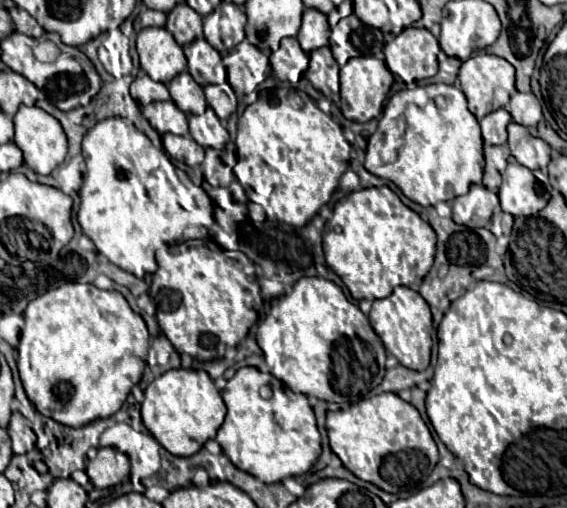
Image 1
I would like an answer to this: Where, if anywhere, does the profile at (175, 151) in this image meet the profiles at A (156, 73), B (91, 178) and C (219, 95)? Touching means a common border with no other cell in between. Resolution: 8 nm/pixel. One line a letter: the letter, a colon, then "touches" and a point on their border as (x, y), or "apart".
A: apart
B: touches (169, 156)
C: apart

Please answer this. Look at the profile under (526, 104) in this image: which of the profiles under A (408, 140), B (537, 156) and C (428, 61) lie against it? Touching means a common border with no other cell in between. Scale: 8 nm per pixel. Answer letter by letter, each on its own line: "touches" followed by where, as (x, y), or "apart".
A: apart
B: touches (522, 124)
C: apart

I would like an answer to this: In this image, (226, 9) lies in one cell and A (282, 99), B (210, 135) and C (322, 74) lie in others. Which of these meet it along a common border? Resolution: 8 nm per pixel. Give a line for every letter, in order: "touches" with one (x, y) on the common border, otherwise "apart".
A: apart
B: apart
C: apart

